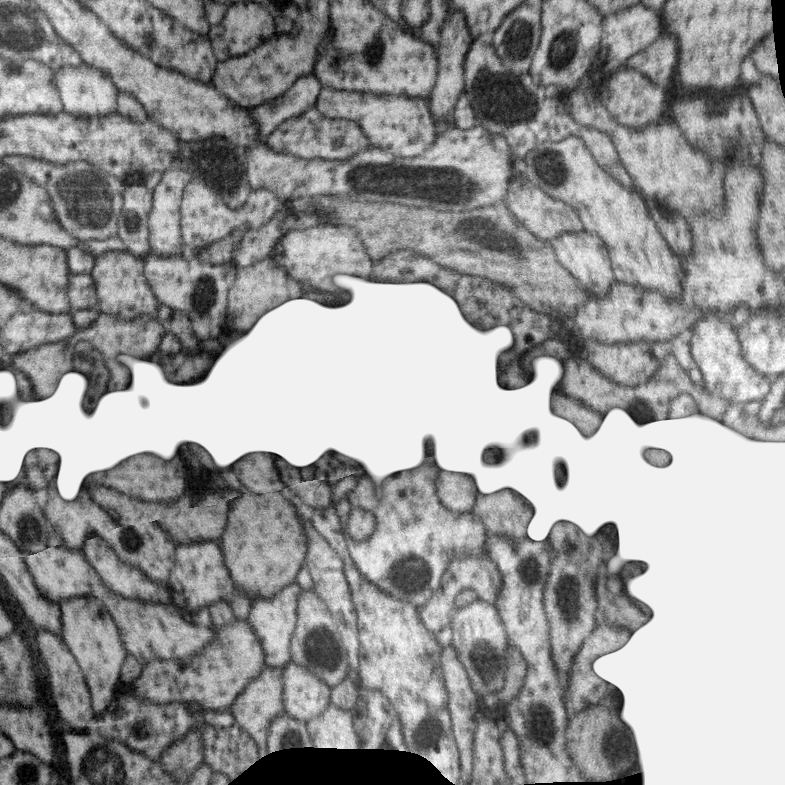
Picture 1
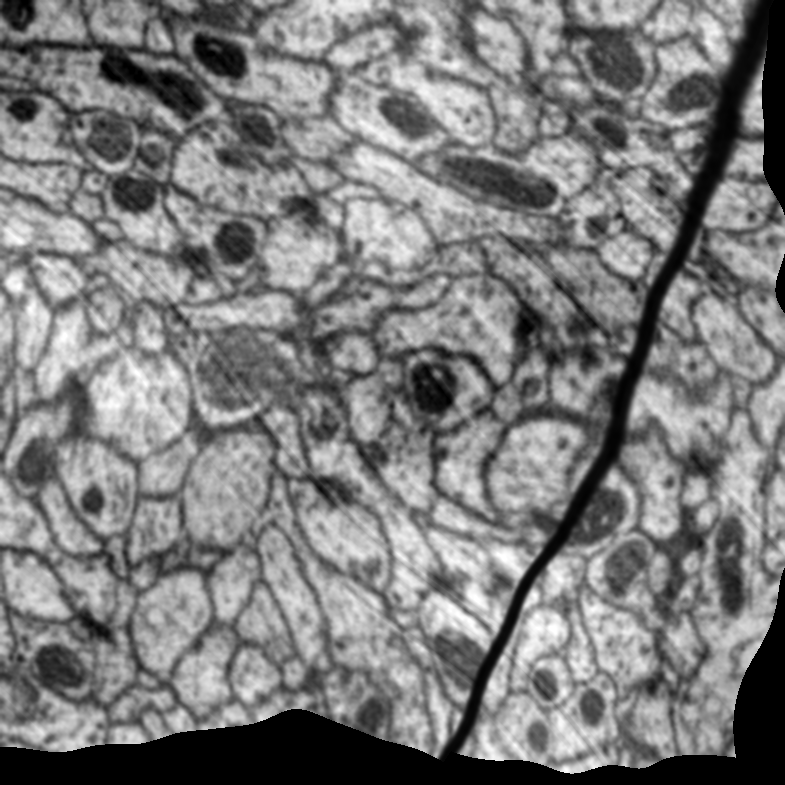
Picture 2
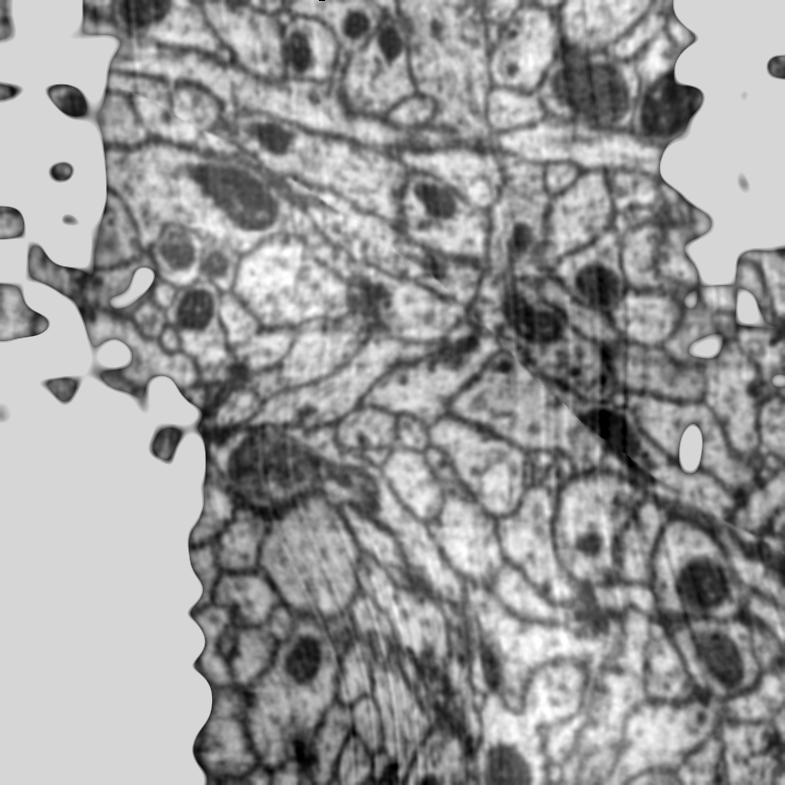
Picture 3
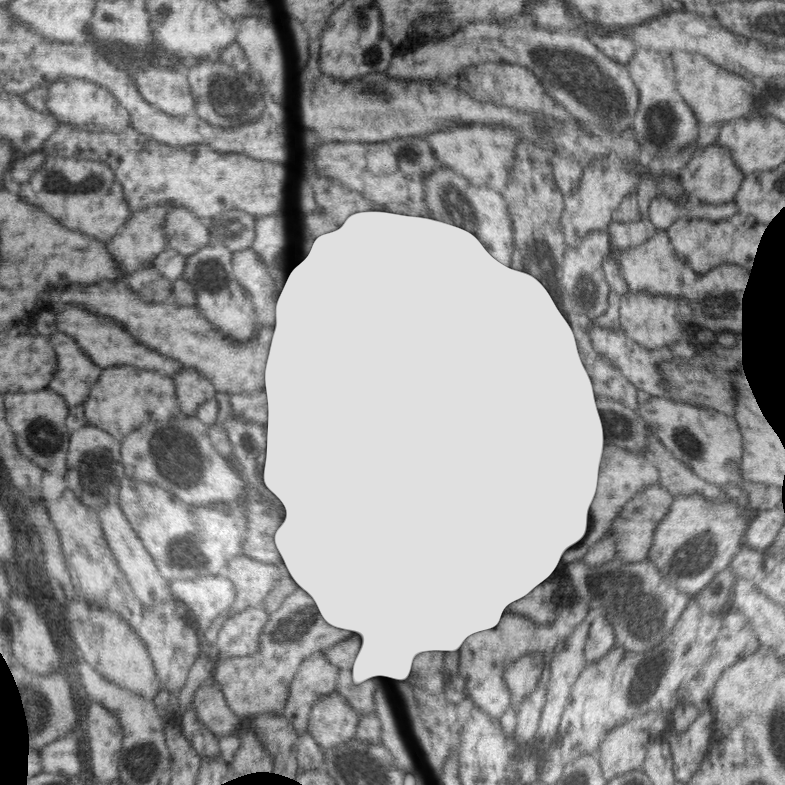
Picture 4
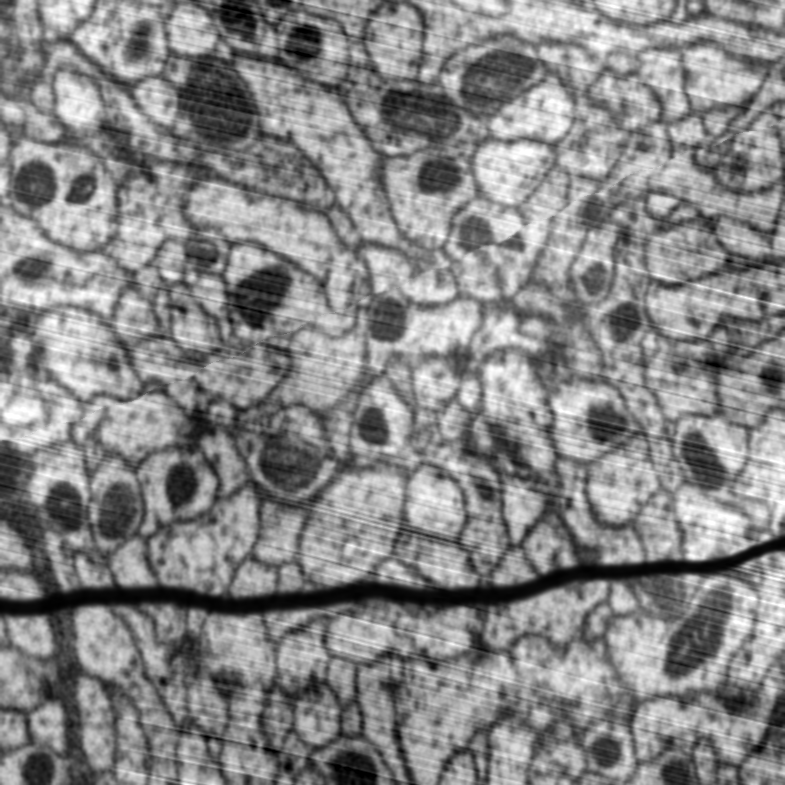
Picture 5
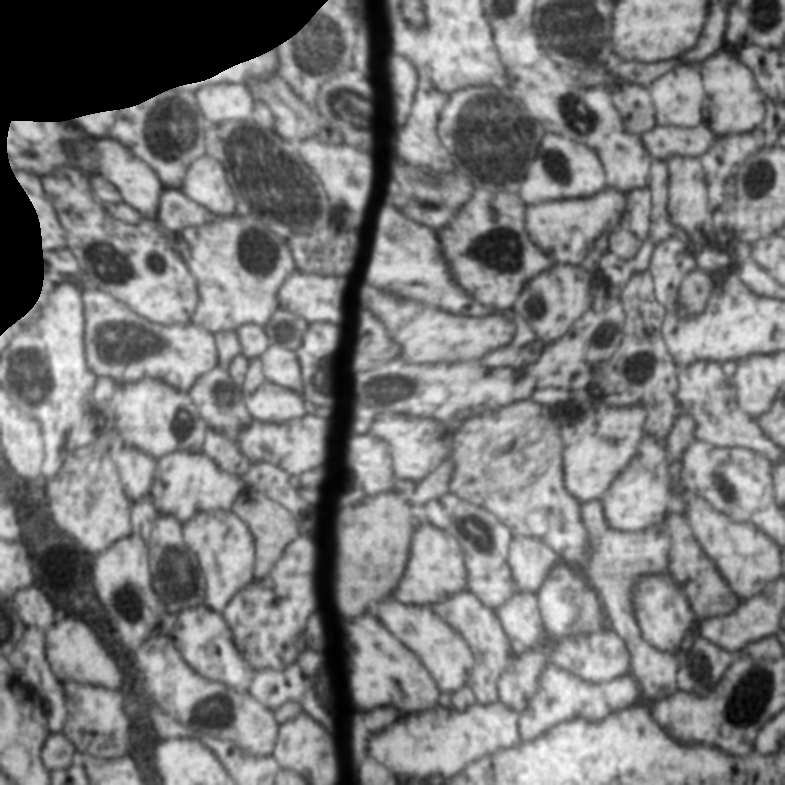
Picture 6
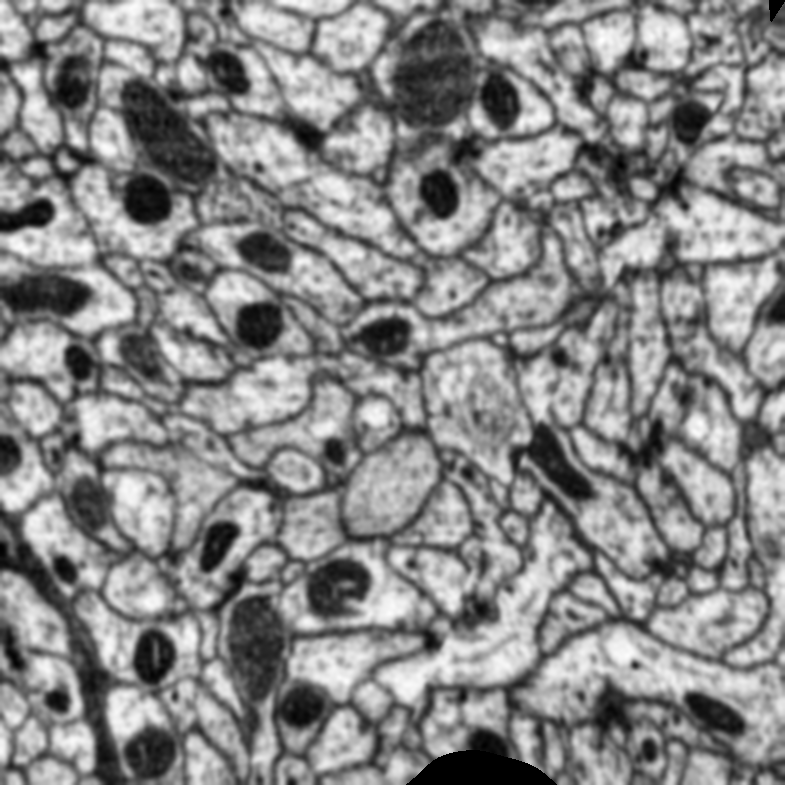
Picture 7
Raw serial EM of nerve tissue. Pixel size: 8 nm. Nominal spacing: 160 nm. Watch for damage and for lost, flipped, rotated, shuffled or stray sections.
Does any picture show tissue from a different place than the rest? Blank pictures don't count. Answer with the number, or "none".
none

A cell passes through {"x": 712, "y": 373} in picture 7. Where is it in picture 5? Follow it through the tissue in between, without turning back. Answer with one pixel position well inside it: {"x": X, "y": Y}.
{"x": 682, "y": 374}

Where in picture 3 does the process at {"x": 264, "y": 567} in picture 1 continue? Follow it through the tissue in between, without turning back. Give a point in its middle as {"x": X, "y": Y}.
{"x": 311, "y": 557}

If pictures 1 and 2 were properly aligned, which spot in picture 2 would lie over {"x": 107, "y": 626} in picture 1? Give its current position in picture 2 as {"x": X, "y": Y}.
{"x": 40, "y": 577}

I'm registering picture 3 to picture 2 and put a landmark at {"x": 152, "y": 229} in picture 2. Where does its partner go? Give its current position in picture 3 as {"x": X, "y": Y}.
{"x": 200, "y": 347}

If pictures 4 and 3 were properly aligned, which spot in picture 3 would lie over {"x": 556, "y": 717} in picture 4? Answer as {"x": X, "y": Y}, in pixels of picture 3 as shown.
{"x": 606, "y": 730}

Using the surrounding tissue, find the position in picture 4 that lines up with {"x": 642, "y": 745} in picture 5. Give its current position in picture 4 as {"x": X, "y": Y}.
{"x": 603, "y": 773}

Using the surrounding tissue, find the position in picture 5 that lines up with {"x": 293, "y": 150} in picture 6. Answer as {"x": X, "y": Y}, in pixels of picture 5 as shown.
{"x": 247, "y": 79}

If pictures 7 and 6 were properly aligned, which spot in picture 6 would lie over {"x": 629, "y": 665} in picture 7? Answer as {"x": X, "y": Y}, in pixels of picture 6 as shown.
{"x": 631, "y": 750}

